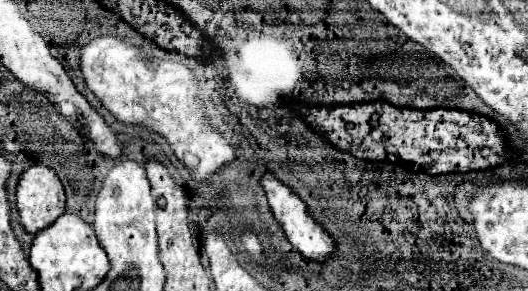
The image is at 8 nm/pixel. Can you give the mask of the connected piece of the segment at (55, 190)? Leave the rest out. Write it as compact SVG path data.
M47 165L27 169L17 185L19 221L29 233L39 233L65 213L65 189L61 179Z

